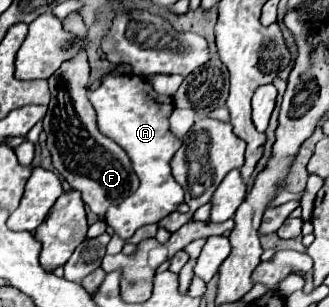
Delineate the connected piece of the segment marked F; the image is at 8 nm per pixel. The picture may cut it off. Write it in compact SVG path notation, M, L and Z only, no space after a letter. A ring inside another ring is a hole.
M81 48L69 62L63 62L57 72L49 78L51 102L47 116L43 118L43 128L47 132L47 148L53 158L55 170L71 184L73 190L83 194L83 202L99 216L107 212L109 206L125 200L139 186L139 178L131 168L129 156L117 142L105 138L97 132L97 114L89 102L89 62L87 52Z

